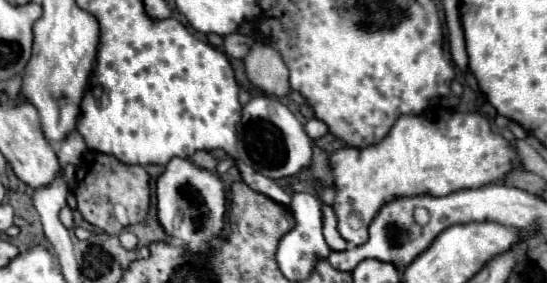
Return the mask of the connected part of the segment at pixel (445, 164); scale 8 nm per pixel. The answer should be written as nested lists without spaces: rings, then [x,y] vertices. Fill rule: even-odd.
[[[429,108],[419,116],[401,116],[393,130],[379,142],[367,148],[339,148],[329,156],[329,164],[333,170],[333,188],[335,200],[333,210],[337,216],[339,234],[353,242],[355,246],[367,240],[367,224],[371,224],[371,216],[379,212],[387,200],[395,200],[395,196],[447,196],[465,188],[481,188],[485,184],[493,184],[503,180],[511,168],[519,168],[515,148],[497,132],[491,132],[489,120],[481,114],[461,114],[449,108]]]

